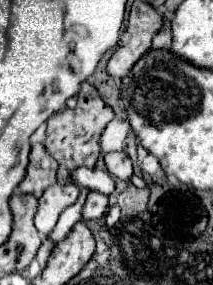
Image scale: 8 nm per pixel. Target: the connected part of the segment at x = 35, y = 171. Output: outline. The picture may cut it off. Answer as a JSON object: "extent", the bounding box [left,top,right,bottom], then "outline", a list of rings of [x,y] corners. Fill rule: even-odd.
{"extent":[18,144,56,198],"outline":[[[32,144],[30,162],[24,180],[20,182],[18,190],[22,194],[34,194],[36,198],[44,192],[44,188],[52,186],[56,182],[56,160],[48,154],[44,144]]]}

